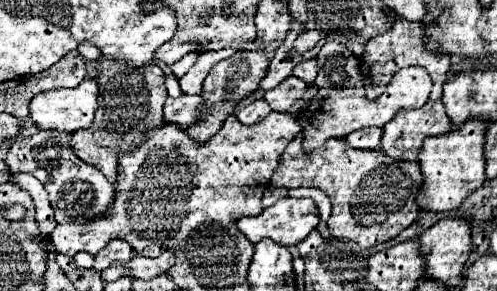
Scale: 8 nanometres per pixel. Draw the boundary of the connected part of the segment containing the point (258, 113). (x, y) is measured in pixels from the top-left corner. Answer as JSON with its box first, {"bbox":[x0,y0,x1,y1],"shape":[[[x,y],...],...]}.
{"bbox":[236,99,271,125],"shape":[[[259,99],[259,101],[253,101],[253,103],[245,105],[245,107],[236,114],[236,117],[242,124],[252,125],[257,123],[257,121],[261,121],[269,111],[271,111],[271,107],[269,107],[263,99]]]}

